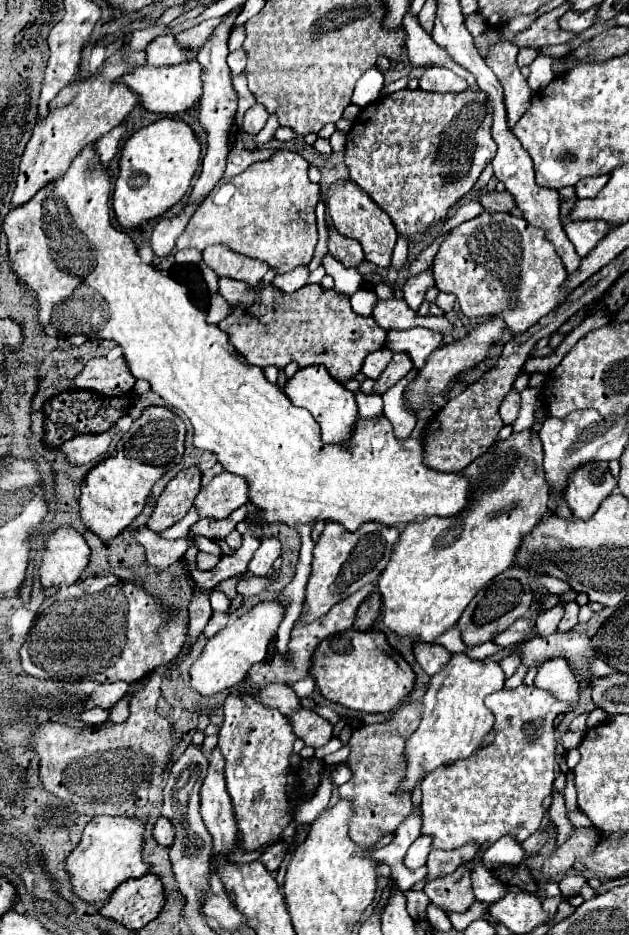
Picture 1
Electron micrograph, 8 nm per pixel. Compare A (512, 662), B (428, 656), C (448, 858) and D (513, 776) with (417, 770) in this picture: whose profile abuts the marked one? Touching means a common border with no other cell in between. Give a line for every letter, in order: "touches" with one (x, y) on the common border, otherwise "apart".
A: touches (502, 670)
B: touches (443, 668)
C: apart
D: touches (451, 764)

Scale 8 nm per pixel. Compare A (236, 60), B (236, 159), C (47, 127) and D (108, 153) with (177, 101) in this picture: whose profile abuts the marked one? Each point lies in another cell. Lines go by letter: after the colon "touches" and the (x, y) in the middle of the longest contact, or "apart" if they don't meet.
A: apart
B: apart
C: touches (127, 86)
D: apart

